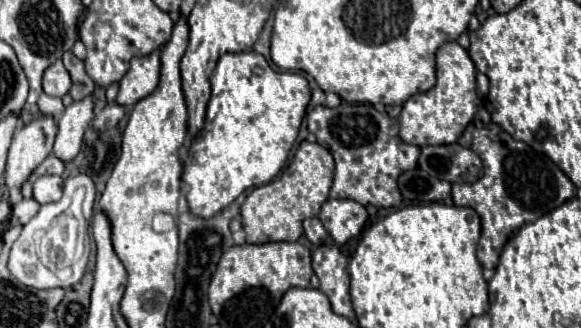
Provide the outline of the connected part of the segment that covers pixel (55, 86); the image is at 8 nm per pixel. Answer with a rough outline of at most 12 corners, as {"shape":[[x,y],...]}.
{"shape":[[57,59],[43,75],[43,91],[63,97],[71,79]]}

